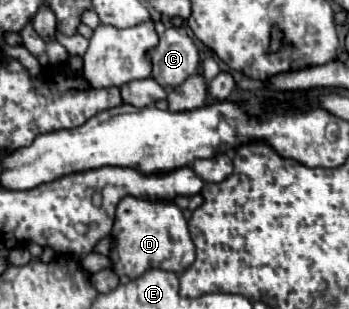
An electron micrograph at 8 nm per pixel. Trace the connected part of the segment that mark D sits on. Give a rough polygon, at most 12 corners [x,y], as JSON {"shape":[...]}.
{"shape":[[125,196],[111,260],[131,280],[181,274],[195,246],[173,200]]}

